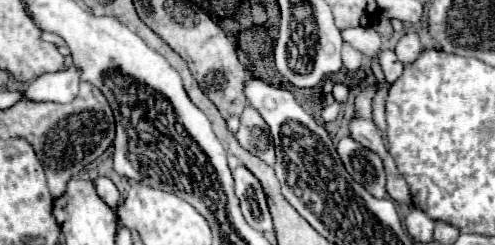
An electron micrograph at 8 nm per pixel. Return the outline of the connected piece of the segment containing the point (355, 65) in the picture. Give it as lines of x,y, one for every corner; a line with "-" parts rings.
344,43
344,47
342,47
342,61
344,61
348,71
358,71
360,65
362,65
362,53
358,49
354,49
352,45

